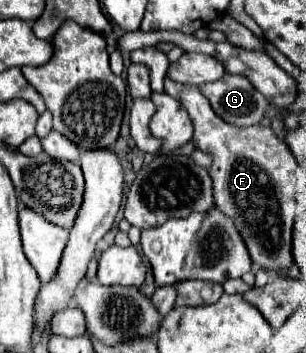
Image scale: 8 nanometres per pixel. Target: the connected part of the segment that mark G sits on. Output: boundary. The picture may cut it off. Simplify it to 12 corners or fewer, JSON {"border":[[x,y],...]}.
{"border":[[244,74],[200,86],[236,126],[260,124],[268,100]]}

